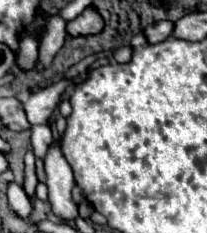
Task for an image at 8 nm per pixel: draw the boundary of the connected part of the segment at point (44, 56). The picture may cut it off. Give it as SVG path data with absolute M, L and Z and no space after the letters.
M58 16L46 18L47 30L39 47L39 58L36 64L39 71L50 66L52 59L61 49L66 37L66 21Z

